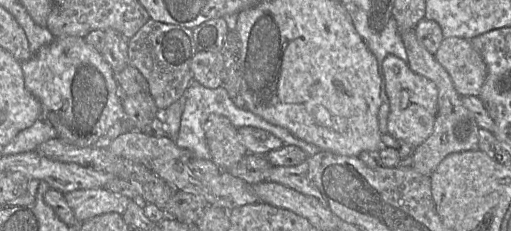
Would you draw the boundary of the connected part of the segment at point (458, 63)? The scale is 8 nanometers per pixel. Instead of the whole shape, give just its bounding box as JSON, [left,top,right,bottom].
[435,38,487,96]

